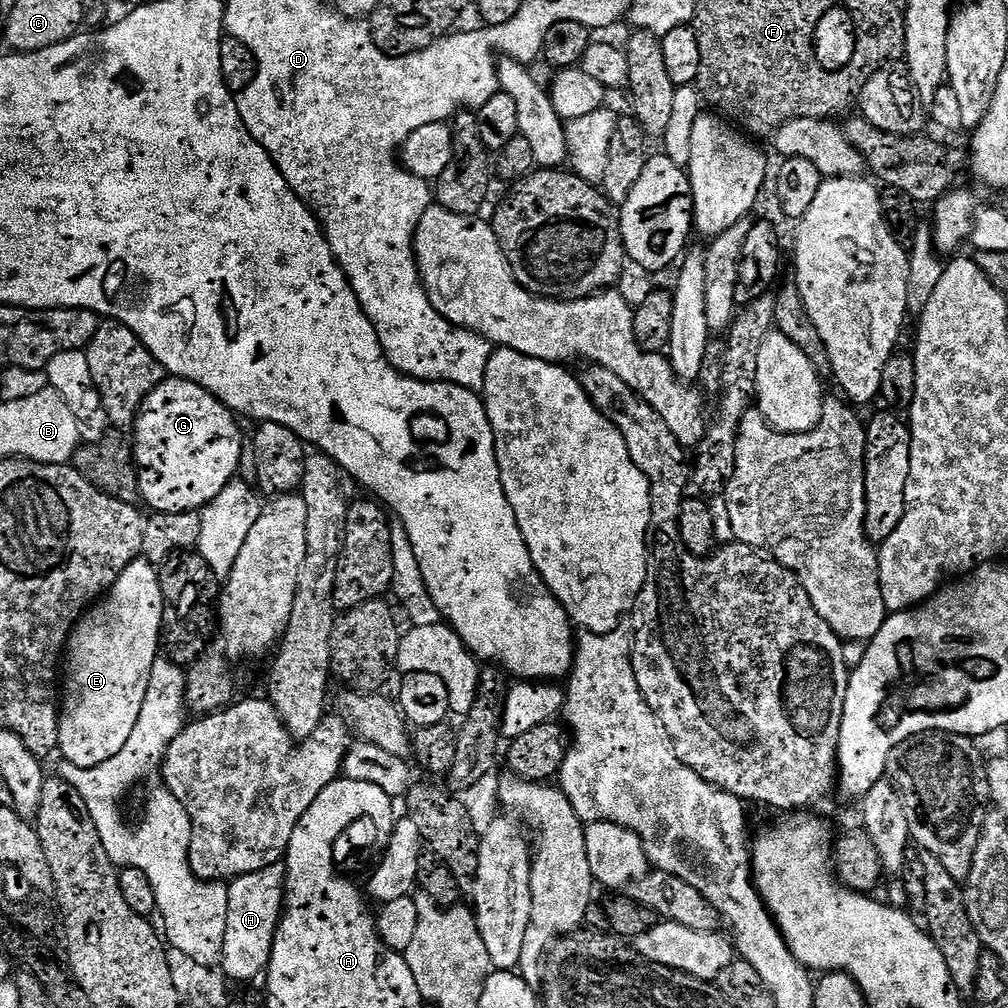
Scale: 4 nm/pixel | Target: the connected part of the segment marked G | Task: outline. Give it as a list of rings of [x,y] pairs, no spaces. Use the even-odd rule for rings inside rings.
[[[165,378],[158,387],[146,398],[146,402],[140,408],[140,416],[136,419],[134,429],[134,447],[136,450],[136,466],[140,474],[140,499],[146,505],[152,507],[153,513],[157,512],[195,512],[203,510],[207,504],[214,502],[222,490],[237,479],[240,468],[240,459],[246,456],[246,436],[240,433],[237,417],[230,411],[220,399],[212,392],[206,391],[202,386],[198,386],[189,380],[179,378]]]

